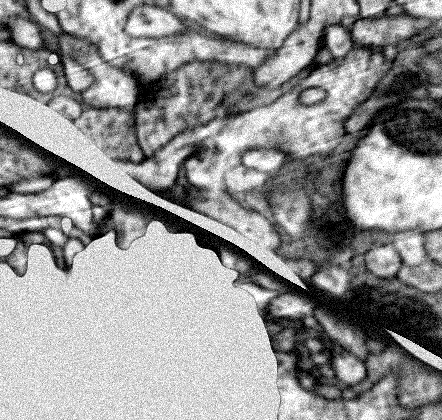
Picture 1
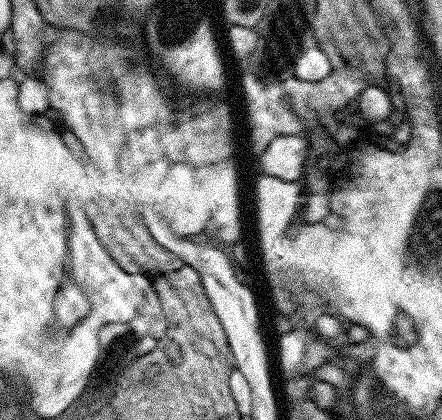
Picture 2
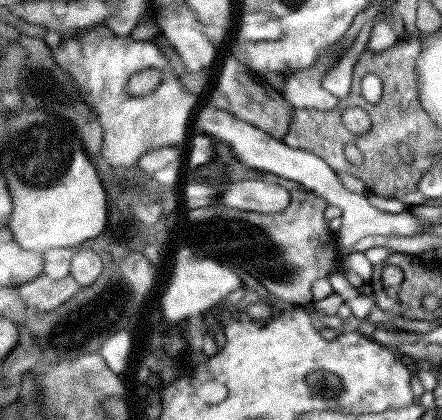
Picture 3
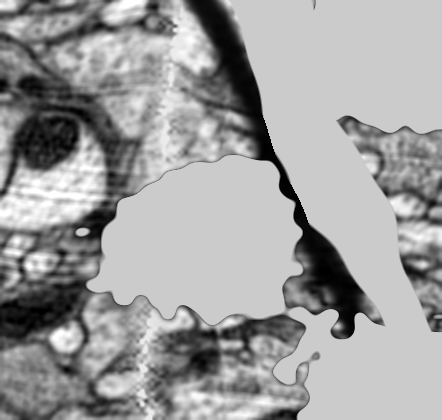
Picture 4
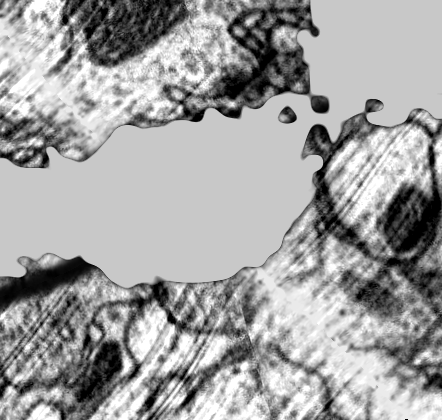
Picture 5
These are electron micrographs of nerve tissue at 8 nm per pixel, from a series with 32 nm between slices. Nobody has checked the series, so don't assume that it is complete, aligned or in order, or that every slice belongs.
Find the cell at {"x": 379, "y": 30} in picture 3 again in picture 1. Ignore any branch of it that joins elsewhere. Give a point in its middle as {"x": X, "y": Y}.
{"x": 24, "y": 34}

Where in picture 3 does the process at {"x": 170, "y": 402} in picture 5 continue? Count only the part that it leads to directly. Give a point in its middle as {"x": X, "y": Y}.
{"x": 252, "y": 27}

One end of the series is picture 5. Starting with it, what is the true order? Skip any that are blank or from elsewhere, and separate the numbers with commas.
5, 2, 4, 1, 3

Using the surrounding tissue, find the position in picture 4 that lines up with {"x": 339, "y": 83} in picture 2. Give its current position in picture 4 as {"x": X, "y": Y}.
{"x": 88, "y": 359}

